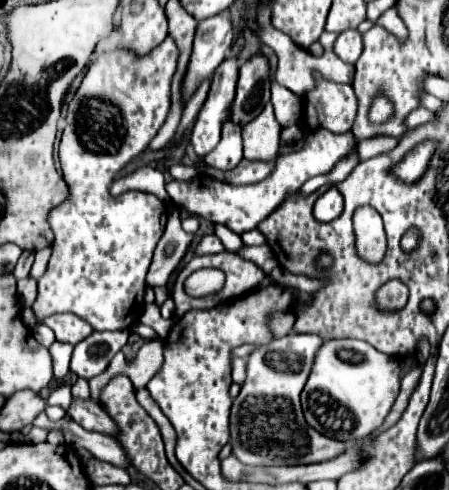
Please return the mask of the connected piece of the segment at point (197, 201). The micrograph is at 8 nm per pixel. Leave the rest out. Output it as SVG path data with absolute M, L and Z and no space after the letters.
M316 129L316 133L310 133L306 145L300 151L286 157L278 157L276 167L272 169L267 181L261 183L236 187L230 183L220 183L216 179L210 179L208 175L198 175L188 183L170 181L166 185L166 191L176 207L186 209L188 213L208 219L212 223L222 223L240 235L244 231L254 229L260 221L264 221L288 195L298 191L304 181L328 173L344 155L348 155L354 149L356 143L352 137L354 137L352 133L336 135L336 133L324 133L324 129Z

